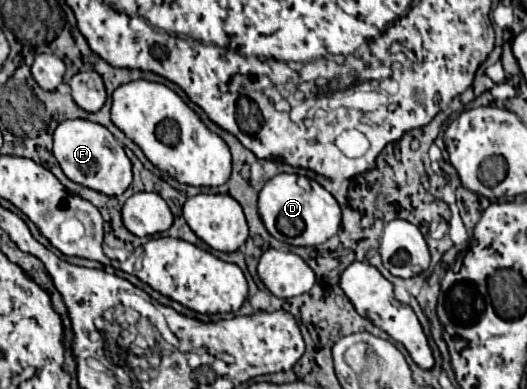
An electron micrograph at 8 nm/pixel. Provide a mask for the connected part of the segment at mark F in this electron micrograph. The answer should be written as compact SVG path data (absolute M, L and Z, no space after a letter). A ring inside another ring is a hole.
M68 119L60 123L54 131L54 157L70 181L108 197L118 197L132 185L132 163L126 157L124 147L98 123L84 119Z

